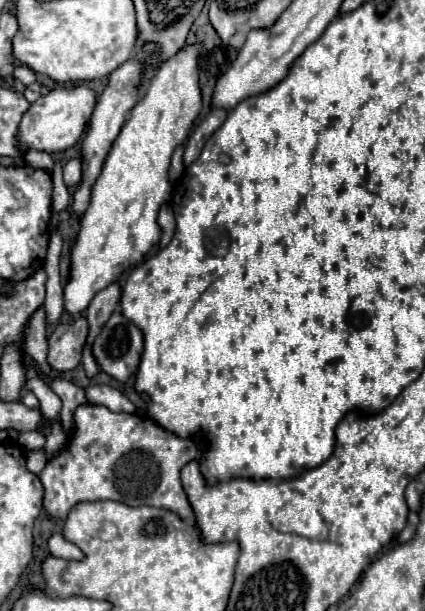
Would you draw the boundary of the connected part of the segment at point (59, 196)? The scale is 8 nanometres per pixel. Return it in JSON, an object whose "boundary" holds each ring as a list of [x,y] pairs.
{"boundary":[[[56,163],[54,165],[54,171],[52,171],[52,183],[54,183],[54,189],[52,189],[52,207],[54,211],[62,211],[70,205],[70,195],[68,195],[68,189],[62,181],[62,165]]]}

